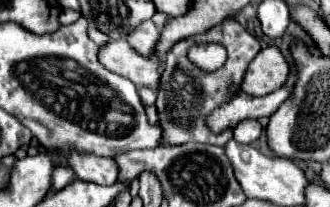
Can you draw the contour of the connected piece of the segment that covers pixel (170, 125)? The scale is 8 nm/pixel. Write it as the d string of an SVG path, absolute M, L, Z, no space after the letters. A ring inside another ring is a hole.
M228 17L220 25L214 25L206 33L200 33L200 35L194 35L194 37L186 37L186 41L174 43L170 47L170 53L166 53L162 83L160 83L158 99L156 99L156 107L158 107L158 115L160 115L160 125L162 125L162 131L164 131L164 143L180 145L180 143L188 143L188 141L198 141L198 143L212 143L212 145L224 147L232 139L232 131L224 131L220 135L212 135L206 129L204 119L206 119L206 115L212 109L216 109L220 103L228 101L238 91L238 83L242 81L242 75L244 75L248 63L256 57L258 51L260 51L258 39L250 31L246 31L232 17ZM206 41L222 43L226 47L226 51L228 51L226 65L222 69L218 69L216 73L210 73L210 75L200 73L200 69L196 69L186 59L186 49L190 45L206 43Z

